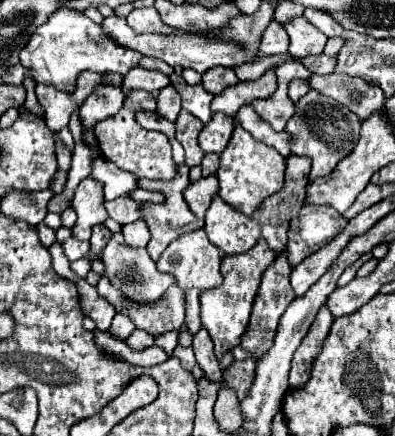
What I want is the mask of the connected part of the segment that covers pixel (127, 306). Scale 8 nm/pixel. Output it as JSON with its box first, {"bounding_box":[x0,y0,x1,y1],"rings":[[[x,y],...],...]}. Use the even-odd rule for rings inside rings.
{"bounding_box":[98,275,184,337],"rings":[[[106,275],[100,277],[98,293],[106,297],[116,307],[116,311],[130,315],[138,329],[152,333],[154,337],[164,331],[180,329],[184,323],[184,291],[178,289],[176,283],[162,299],[158,299],[158,303],[134,303],[132,299],[126,299],[118,287],[106,279]]]}

